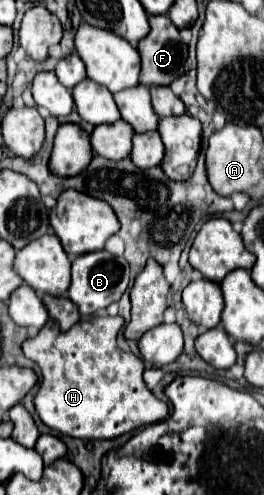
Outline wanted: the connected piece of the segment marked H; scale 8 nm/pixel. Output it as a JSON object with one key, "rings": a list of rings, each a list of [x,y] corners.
{"rings":[[[93,316],[87,322],[77,322],[71,330],[61,332],[55,320],[49,320],[35,338],[23,342],[25,358],[41,368],[41,386],[35,396],[35,410],[41,422],[65,436],[85,440],[111,440],[145,424],[163,420],[169,408],[143,382],[143,360],[117,346],[117,334],[123,328],[121,316]]]}

